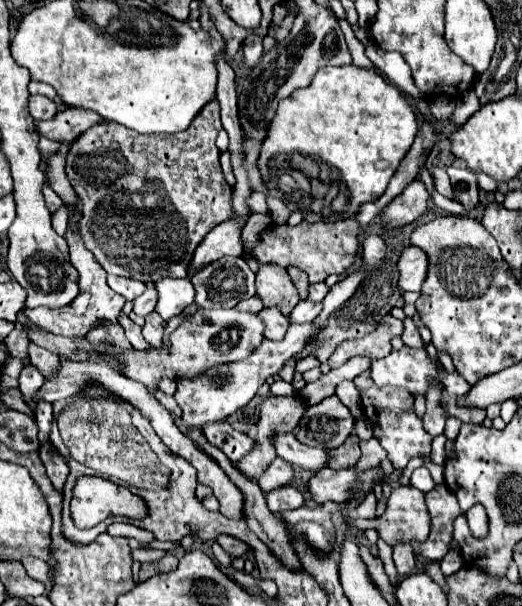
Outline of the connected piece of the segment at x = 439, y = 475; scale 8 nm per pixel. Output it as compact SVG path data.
M429 455L421 456L420 458L423 460L425 467L431 471L433 481L435 481L437 485L441 485L441 483L443 483L443 467L441 467L441 465L437 465L437 463L433 463Z

